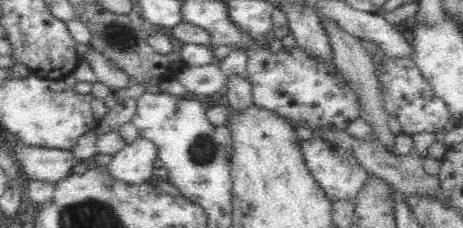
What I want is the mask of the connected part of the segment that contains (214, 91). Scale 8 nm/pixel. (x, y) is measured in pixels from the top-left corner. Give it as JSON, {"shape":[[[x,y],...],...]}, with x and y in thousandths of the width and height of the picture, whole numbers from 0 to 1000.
{"shape":[[[447,281],[430,294],[400,289],[378,346],[417,417],[469,421],[484,408],[490,338],[471,285]]]}

